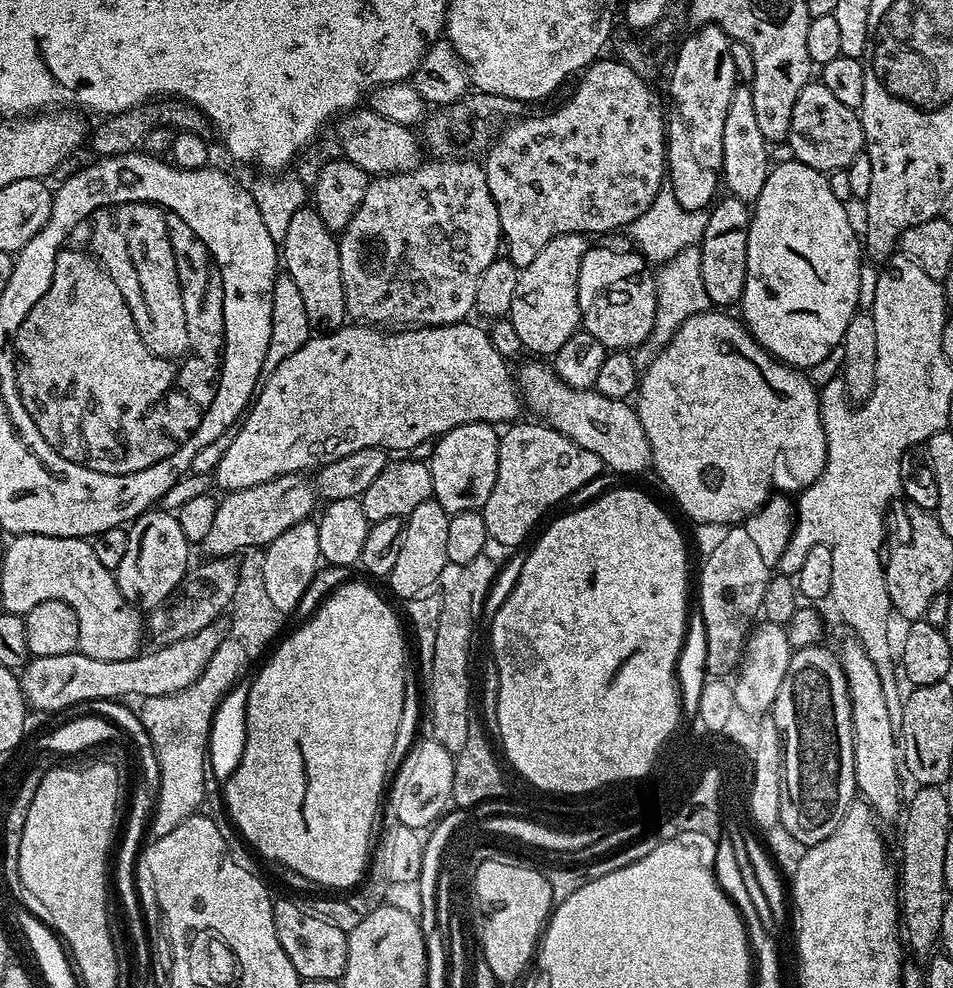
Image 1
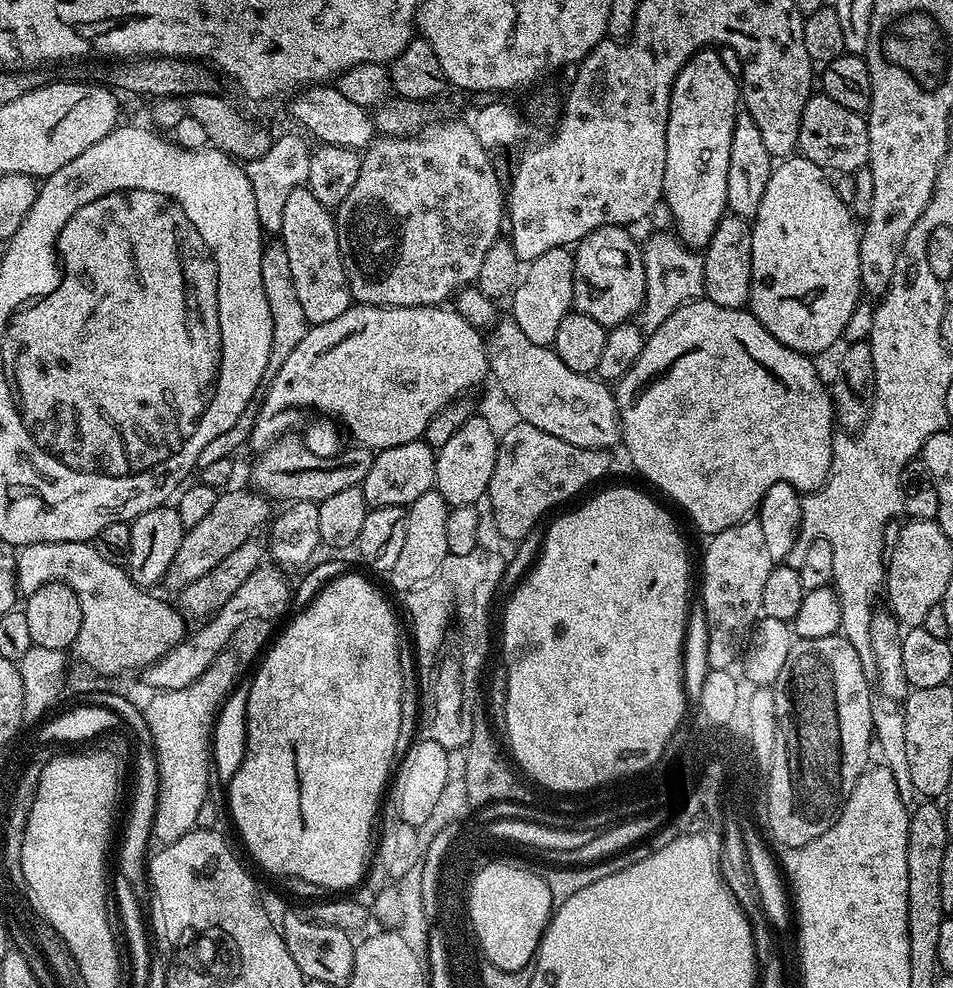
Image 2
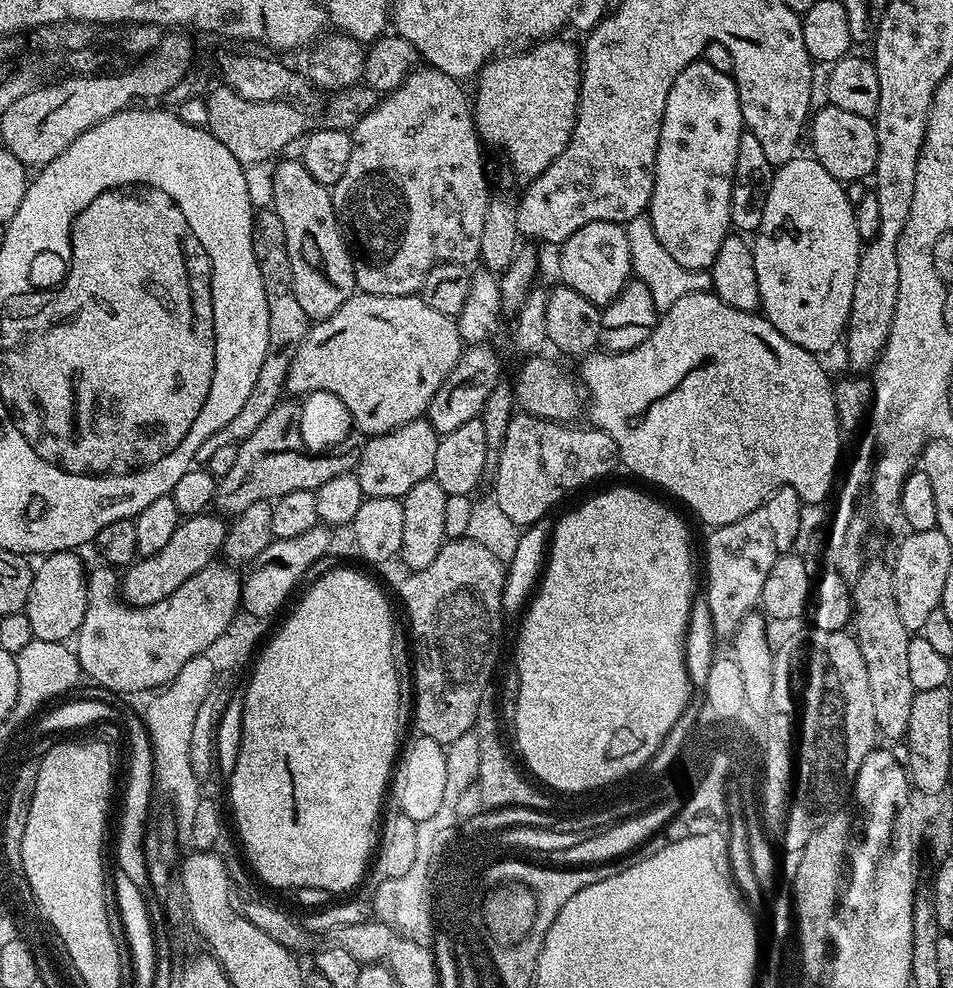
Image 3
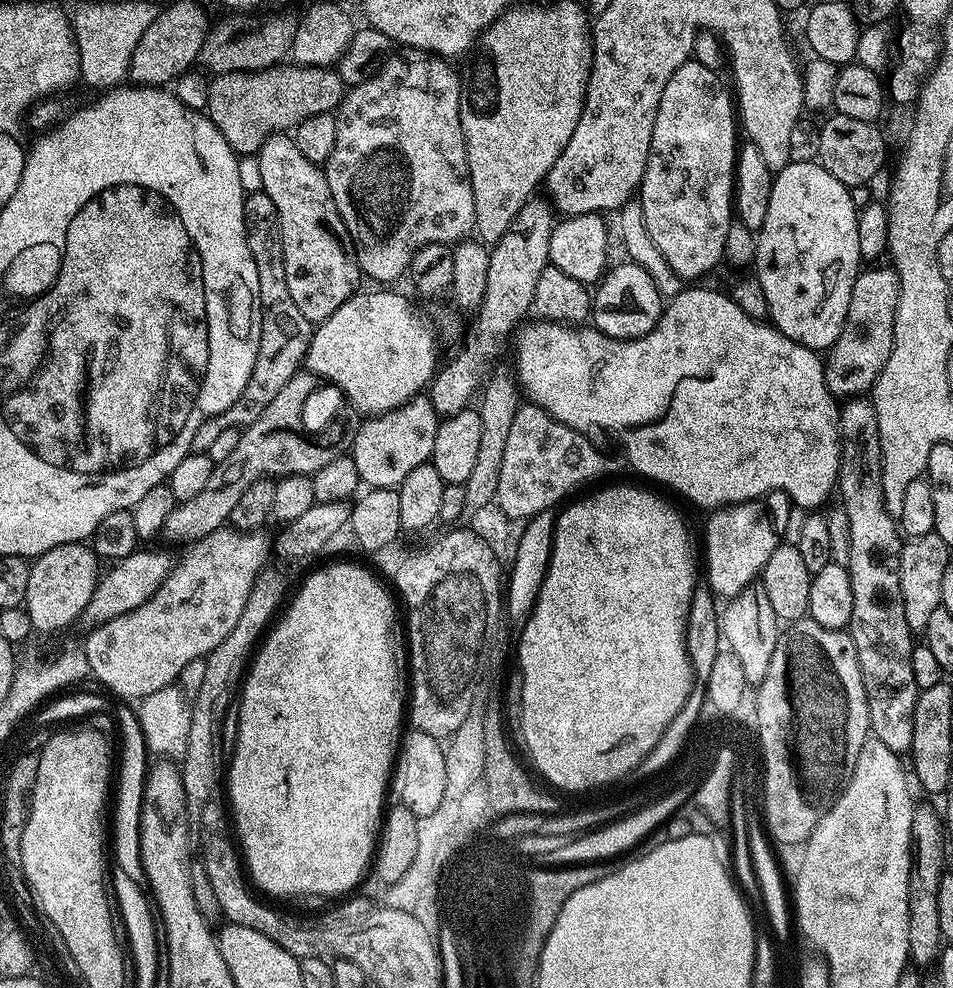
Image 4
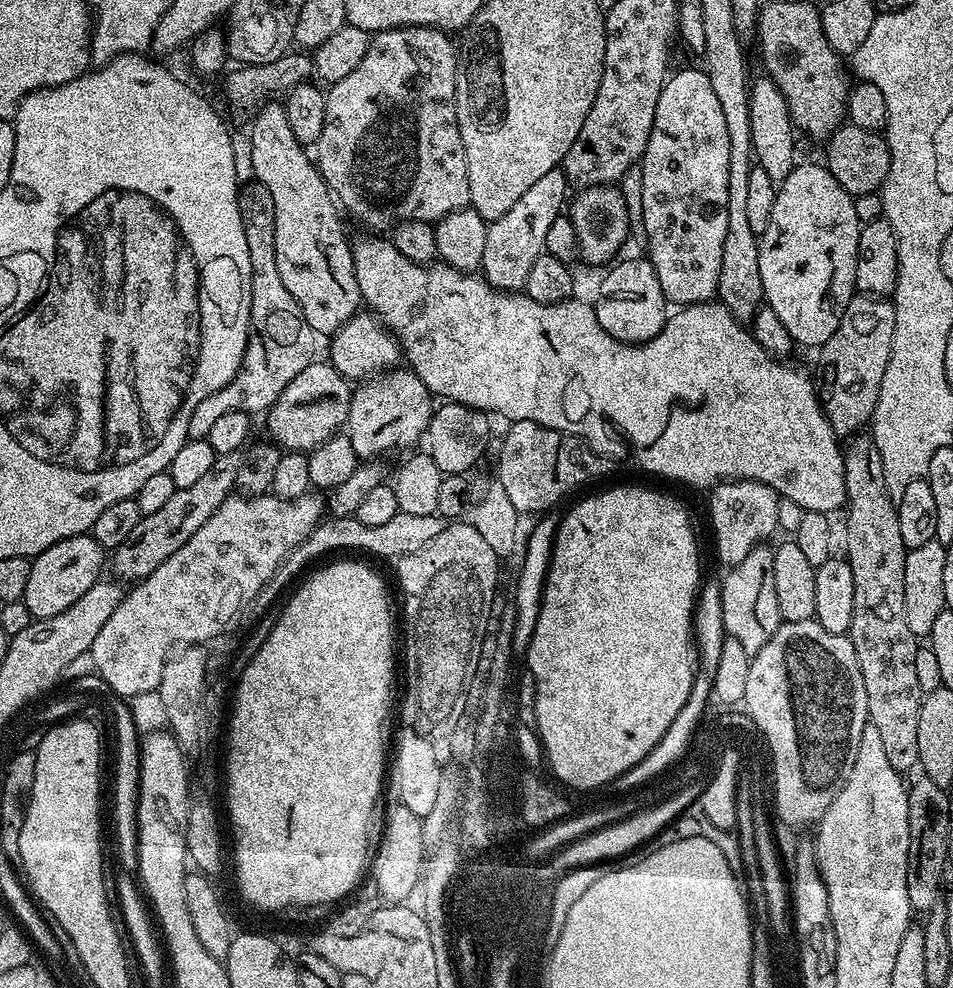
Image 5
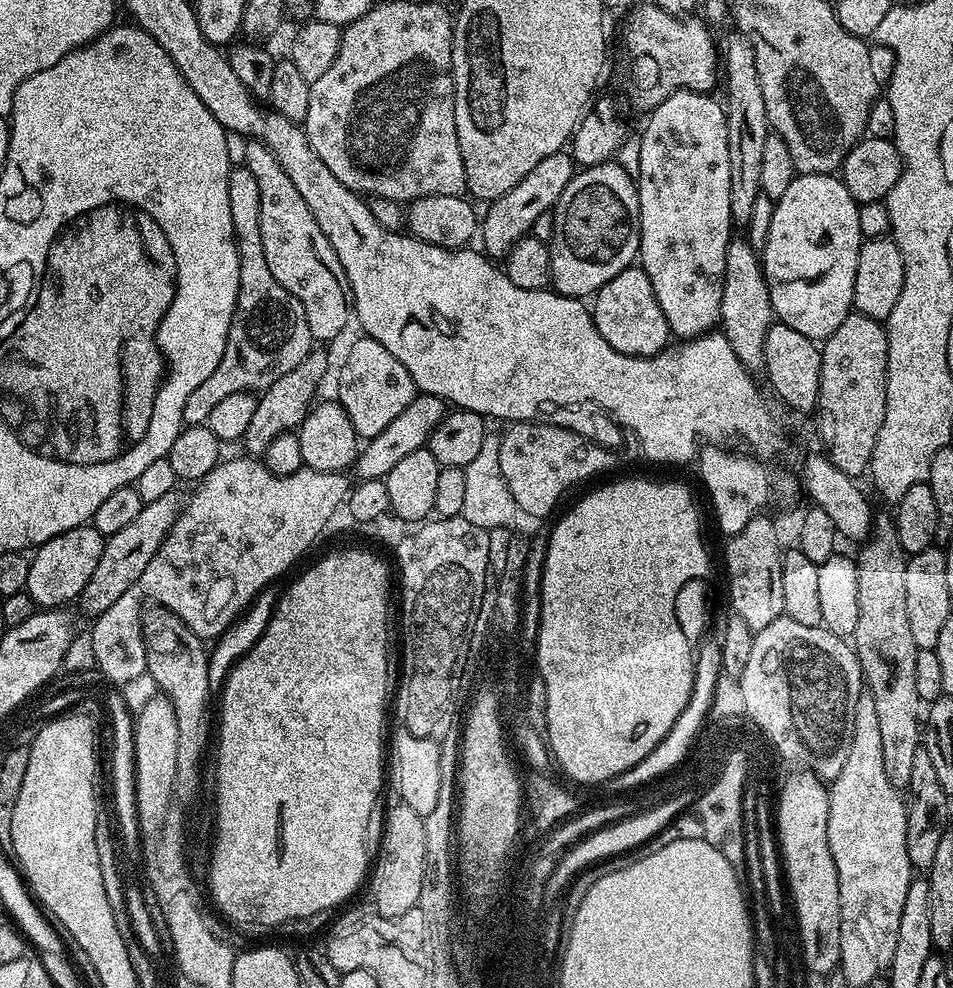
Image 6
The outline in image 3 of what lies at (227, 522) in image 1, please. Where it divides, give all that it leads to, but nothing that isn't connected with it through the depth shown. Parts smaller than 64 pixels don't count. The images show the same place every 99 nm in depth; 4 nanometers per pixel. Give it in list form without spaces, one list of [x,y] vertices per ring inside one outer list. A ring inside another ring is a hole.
[[[201,514],[181,519],[170,542],[166,542],[158,554],[137,559],[135,564],[123,569],[118,580],[118,591],[125,604],[141,608],[162,602],[162,598],[170,598],[170,594],[174,594],[174,590],[178,590],[186,578],[194,578],[198,570],[213,563],[221,555],[229,525],[220,521],[219,515],[212,515]]]

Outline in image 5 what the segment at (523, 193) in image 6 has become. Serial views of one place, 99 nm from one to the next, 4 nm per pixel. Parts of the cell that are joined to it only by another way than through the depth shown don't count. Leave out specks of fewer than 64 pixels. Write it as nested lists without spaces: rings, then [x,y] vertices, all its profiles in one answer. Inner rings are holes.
[[[555,168],[550,170],[550,174],[542,174],[542,178],[538,178],[538,182],[534,182],[534,186],[530,186],[530,190],[526,190],[510,210],[506,210],[506,214],[502,214],[502,218],[491,221],[486,230],[486,247],[480,263],[484,279],[502,292],[523,289],[530,266],[534,266],[539,256],[545,255],[546,234],[554,218],[565,211],[569,196],[568,177],[560,168]]]

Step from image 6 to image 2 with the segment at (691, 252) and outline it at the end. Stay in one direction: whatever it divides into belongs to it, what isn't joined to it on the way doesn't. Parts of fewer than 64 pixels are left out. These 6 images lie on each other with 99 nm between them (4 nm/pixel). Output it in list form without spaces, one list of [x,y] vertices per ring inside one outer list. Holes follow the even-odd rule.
[[[693,51],[688,63],[681,68],[670,94],[670,114],[666,122],[666,174],[662,200],[674,225],[675,235],[692,250],[703,250],[707,246],[718,222],[726,215],[731,135],[742,100],[737,77],[722,66],[719,51],[712,51]]]

